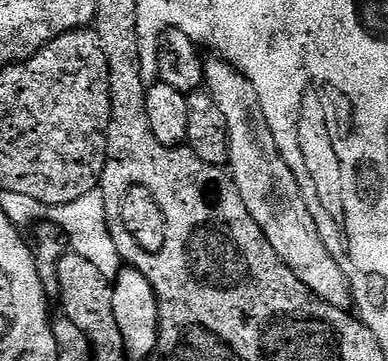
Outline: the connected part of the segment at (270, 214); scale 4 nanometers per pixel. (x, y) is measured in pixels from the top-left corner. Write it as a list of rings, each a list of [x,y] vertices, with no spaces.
[[[219,56],[209,57],[205,61],[204,80],[206,92],[214,104],[222,108],[222,116],[226,116],[227,169],[242,196],[242,204],[246,204],[246,212],[254,216],[254,224],[262,228],[266,240],[270,240],[270,248],[278,252],[286,268],[290,268],[290,272],[294,272],[294,276],[298,276],[298,280],[302,280],[302,284],[306,284],[314,296],[326,300],[326,304],[334,304],[334,308],[348,310],[353,305],[352,286],[326,248],[294,172],[290,172],[290,164],[286,164],[282,152],[278,152],[278,144],[274,144],[274,132],[270,132],[270,124],[266,124],[254,84],[250,84],[227,60]]]

